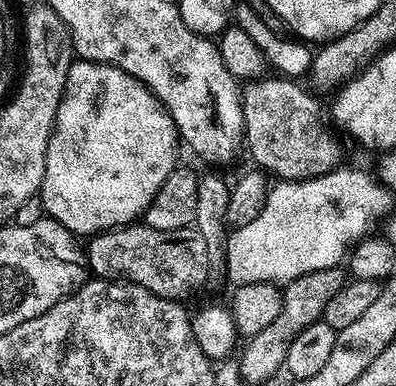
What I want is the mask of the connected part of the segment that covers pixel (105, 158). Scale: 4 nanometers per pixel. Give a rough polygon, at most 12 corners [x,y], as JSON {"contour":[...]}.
{"contour":[[76,61],[43,212],[78,237],[145,216],[180,136],[144,84]]}

